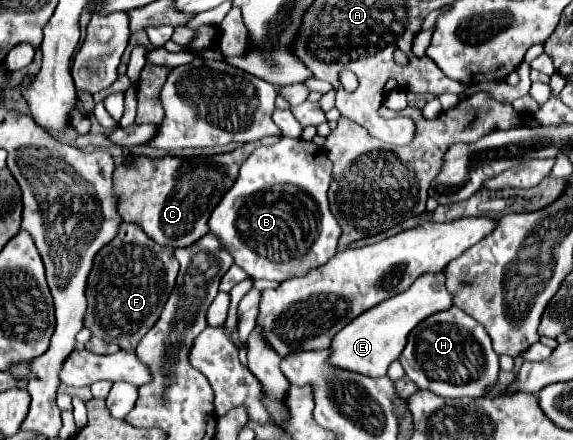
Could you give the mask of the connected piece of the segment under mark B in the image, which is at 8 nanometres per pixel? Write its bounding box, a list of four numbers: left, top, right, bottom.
[209,138,341,280]

